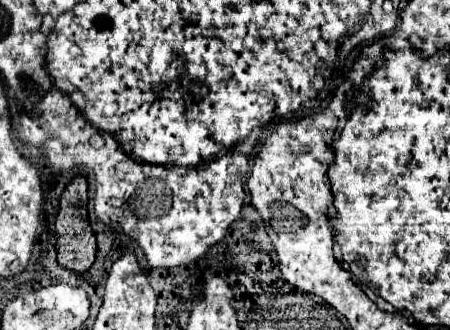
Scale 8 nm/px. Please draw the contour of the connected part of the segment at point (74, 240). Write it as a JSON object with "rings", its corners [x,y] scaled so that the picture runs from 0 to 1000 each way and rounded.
{"rings":[[[171,530],[140,579],[136,591],[136,627],[131,627],[131,658],[127,658],[127,791],[131,803],[171,821],[171,827],[189,827],[207,791],[211,791],[211,767],[216,767],[216,736],[211,736],[211,706],[198,682],[193,664],[193,536],[189,530]]]}

